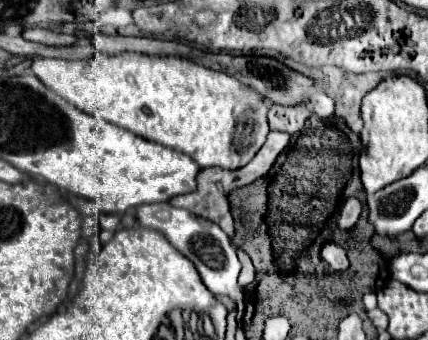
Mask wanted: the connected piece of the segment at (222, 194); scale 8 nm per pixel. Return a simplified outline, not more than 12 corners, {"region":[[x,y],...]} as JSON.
{"region":[[268,133],[246,167],[202,169],[196,191],[170,199],[232,239],[228,195],[266,175],[290,135]]}

